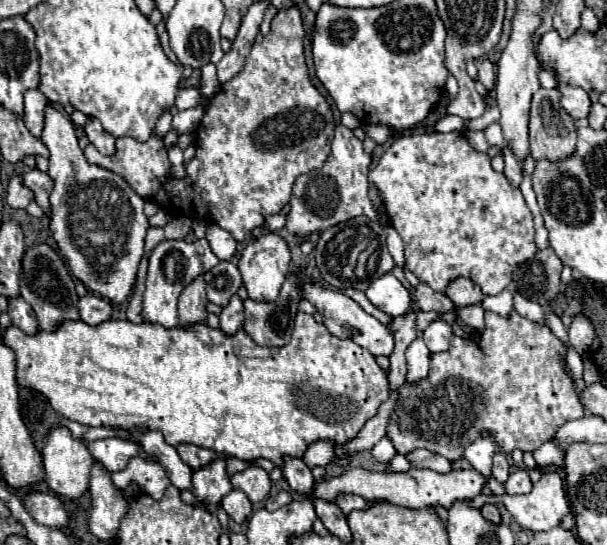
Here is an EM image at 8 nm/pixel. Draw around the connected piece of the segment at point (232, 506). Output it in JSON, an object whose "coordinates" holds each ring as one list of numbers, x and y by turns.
{"coordinates":[[231,490,231,492,221,500,221,506,223,506,225,512,229,514,229,518,233,518,237,524,247,522,247,518,249,518,251,512,253,512,249,498,247,498,241,490]]}

